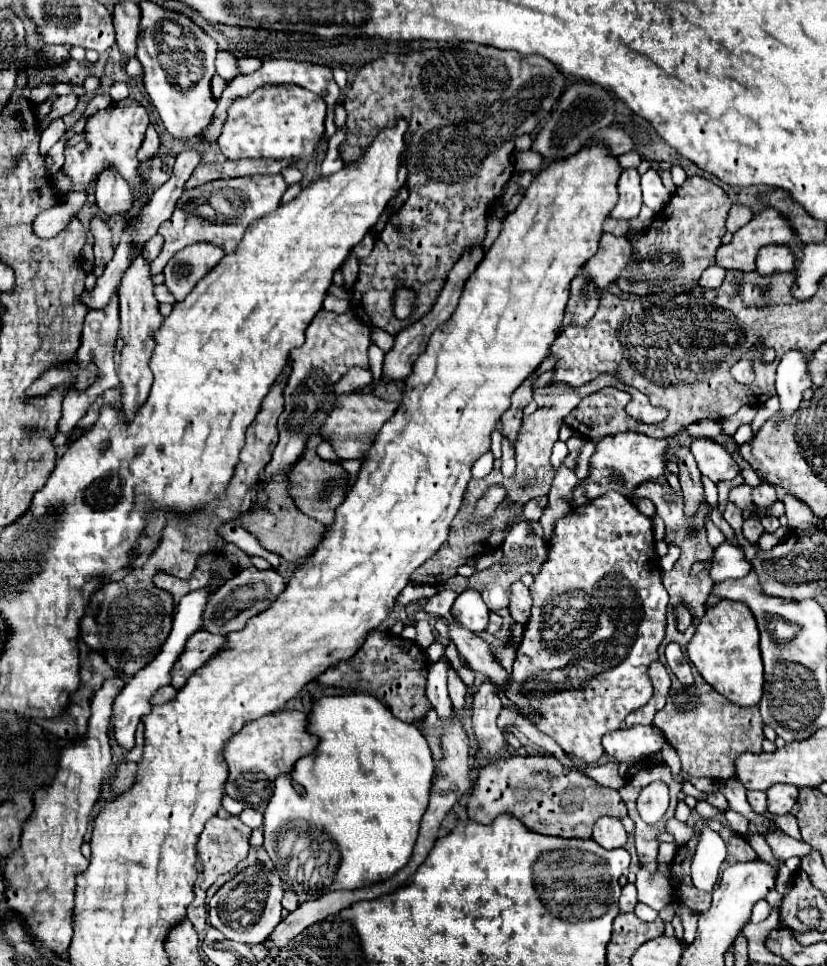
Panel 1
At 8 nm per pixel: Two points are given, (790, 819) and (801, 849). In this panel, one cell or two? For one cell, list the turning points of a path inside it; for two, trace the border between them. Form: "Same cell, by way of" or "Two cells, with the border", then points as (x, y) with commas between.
Two cells, with the border (775, 823), (778, 823), (781, 829), (787, 835), (796, 839), (796, 841), (803, 840)

